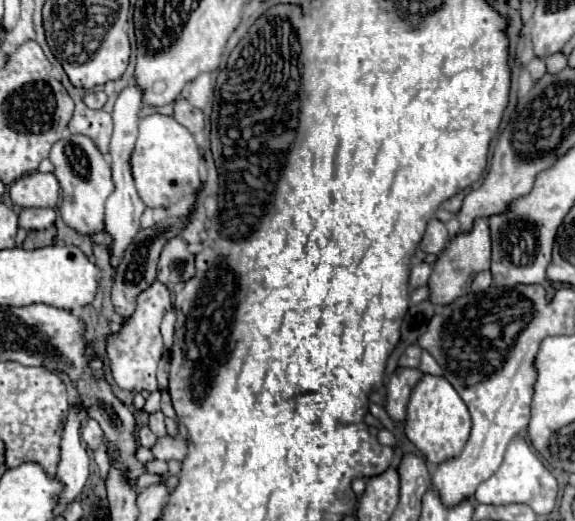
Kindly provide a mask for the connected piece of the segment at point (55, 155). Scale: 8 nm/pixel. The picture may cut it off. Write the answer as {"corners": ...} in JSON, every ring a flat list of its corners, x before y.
{"corners":[[67,135,57,141,49,155,55,165,55,177,63,191,61,201,61,217,63,221,81,235,95,235,105,229,105,203,111,191,115,189,111,179,111,167,95,147,89,137,83,135]]}

